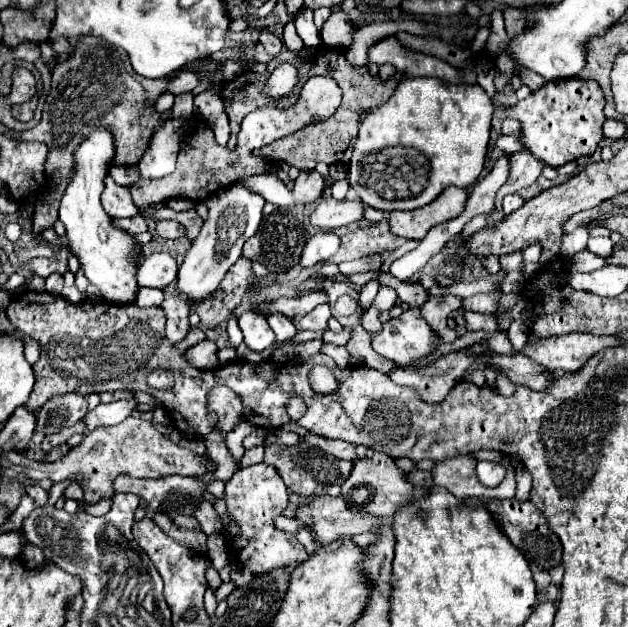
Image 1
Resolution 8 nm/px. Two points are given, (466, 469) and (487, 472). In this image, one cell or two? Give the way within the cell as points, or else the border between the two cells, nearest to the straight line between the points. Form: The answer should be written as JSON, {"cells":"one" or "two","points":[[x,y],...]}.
{"cells":"two","points":[[477,462],[476,470],[478,480],[484,486],[487,487],[499,486],[504,481],[507,471]]}

